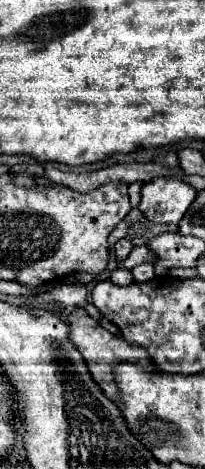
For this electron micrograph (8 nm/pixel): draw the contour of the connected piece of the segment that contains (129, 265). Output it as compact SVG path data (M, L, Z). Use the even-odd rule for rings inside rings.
M146 245L134 247L130 251L130 255L124 261L120 261L118 267L122 267L122 269L134 269L140 263L152 263L152 253L148 253L148 247Z

